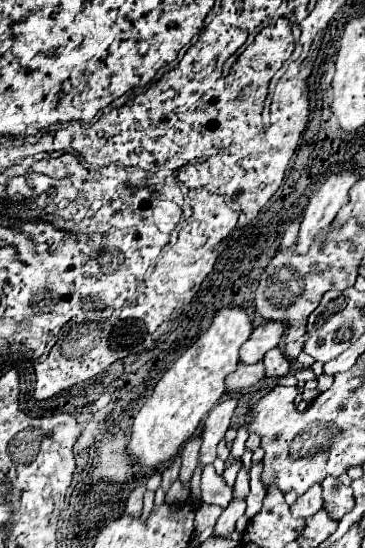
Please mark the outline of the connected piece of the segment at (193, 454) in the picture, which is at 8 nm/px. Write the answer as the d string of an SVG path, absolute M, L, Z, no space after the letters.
M193 437L193 439L189 439L189 441L185 443L185 447L183 447L183 451L181 451L181 461L183 461L183 465L181 465L179 479L181 479L183 483L187 483L187 481L191 479L197 463L199 463L199 447L201 447L201 437Z

